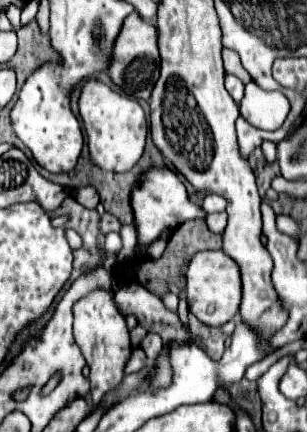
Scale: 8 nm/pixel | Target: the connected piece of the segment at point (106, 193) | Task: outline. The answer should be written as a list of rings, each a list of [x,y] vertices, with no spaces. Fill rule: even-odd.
[[[84,149],[84,153],[80,155],[80,161],[78,161],[78,173],[74,173],[74,175],[66,175],[66,181],[58,181],[60,185],[64,185],[64,187],[68,187],[68,189],[80,189],[80,187],[86,187],[86,185],[92,185],[92,187],[96,187],[96,191],[98,191],[98,195],[100,195],[100,203],[104,205],[104,209],[108,211],[108,213],[112,213],[114,217],[118,217],[118,221],[122,223],[122,225],[130,225],[132,223],[132,209],[130,209],[130,189],[132,189],[132,185],[134,185],[134,181],[140,177],[140,173],[144,171],[144,169],[148,169],[150,165],[164,165],[164,159],[162,159],[162,155],[160,155],[160,151],[158,149],[146,149],[144,151],[144,155],[140,157],[140,161],[130,169],[130,171],[126,171],[126,173],[110,173],[110,171],[102,171],[102,169],[98,169],[98,167],[90,167],[90,163],[88,163],[88,153],[86,153],[86,149]]]

